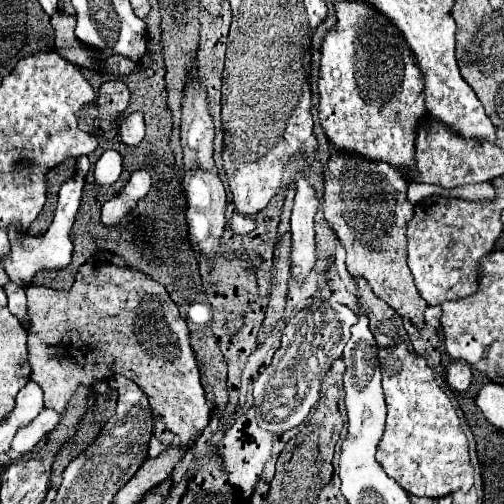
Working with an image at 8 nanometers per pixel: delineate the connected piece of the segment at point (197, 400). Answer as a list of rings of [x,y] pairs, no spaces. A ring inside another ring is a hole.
[[[86,263],[78,269],[76,281],[68,291],[30,285],[26,287],[26,299],[32,321],[28,333],[30,379],[44,391],[46,407],[64,413],[78,385],[90,387],[112,375],[124,375],[148,395],[152,411],[180,437],[182,447],[188,447],[188,443],[206,429],[210,407],[204,399],[198,365],[190,347],[190,333],[162,283],[136,269],[96,269],[94,263]],[[88,281],[104,281],[104,285],[124,289],[124,293],[128,293],[124,313],[116,313],[116,317],[96,313],[96,309],[84,301]],[[54,349],[62,349],[74,363],[64,365],[54,355]]]

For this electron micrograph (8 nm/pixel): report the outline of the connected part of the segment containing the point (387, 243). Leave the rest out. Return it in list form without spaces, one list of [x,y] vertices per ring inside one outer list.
[[[334,151],[330,159],[324,165],[324,217],[334,229],[336,237],[342,241],[346,249],[346,267],[350,275],[364,277],[372,291],[384,299],[396,313],[402,317],[408,317],[416,327],[424,327],[424,309],[428,303],[416,293],[412,273],[406,263],[406,223],[412,219],[414,205],[406,199],[408,181],[388,163],[384,161],[368,161],[364,157],[358,157],[358,153],[346,153],[346,151]]]

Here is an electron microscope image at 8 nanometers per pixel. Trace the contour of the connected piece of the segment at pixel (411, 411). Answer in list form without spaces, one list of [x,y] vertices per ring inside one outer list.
[[[398,341],[396,345],[390,345],[388,349],[380,349],[378,361],[380,361],[382,387],[384,387],[386,405],[388,405],[386,431],[376,453],[378,463],[410,495],[418,495],[418,497],[426,495],[426,497],[438,499],[454,491],[468,493],[470,487],[474,485],[474,469],[468,457],[468,441],[448,395],[438,387],[426,359],[418,353],[410,353],[406,343]]]

